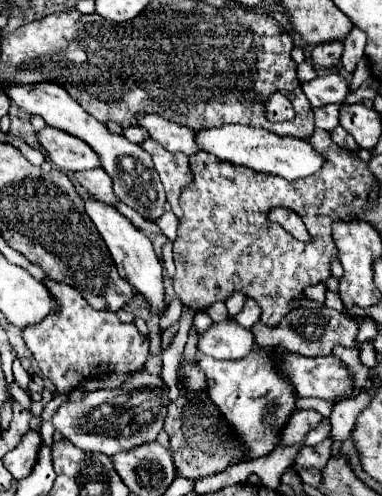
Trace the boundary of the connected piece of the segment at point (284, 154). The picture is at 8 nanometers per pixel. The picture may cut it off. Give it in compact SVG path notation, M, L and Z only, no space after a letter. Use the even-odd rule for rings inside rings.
M224 124L220 128L200 130L198 140L200 140L202 150L218 156L220 160L228 160L232 164L242 164L256 172L276 174L286 180L298 180L298 178L312 176L326 162L326 158L320 152L316 152L316 148L310 142L306 142L302 138L294 138L294 136L278 136L278 134L266 132L264 128L254 128L254 126Z

